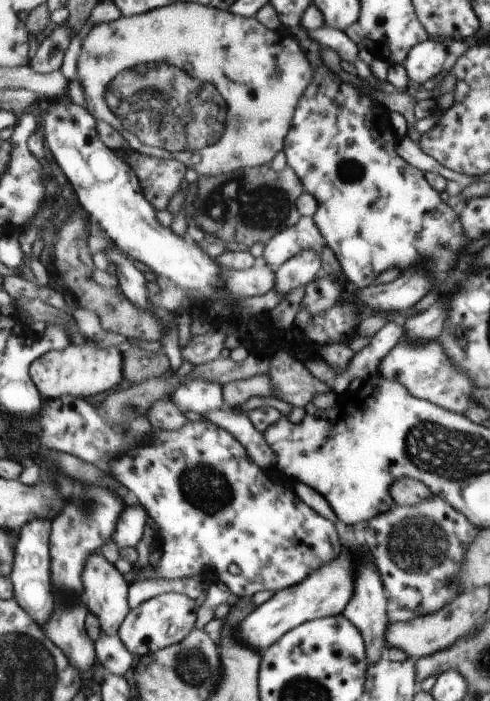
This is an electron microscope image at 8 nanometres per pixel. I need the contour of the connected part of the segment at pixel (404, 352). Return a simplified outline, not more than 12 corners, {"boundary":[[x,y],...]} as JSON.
{"boundary":[[401,337],[379,374],[463,414],[470,380],[436,340]]}

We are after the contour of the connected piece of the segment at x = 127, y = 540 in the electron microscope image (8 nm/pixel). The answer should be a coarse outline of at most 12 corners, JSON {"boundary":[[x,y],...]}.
{"boundary":[[128,504],[112,540],[123,549],[143,538],[147,509]]}

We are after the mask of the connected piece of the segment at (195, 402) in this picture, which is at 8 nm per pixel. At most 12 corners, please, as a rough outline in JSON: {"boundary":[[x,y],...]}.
{"boundary":[[189,378],[171,400],[184,412],[224,406],[222,385]]}

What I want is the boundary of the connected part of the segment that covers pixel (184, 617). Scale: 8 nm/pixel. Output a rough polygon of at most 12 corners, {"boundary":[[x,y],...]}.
{"boundary":[[165,593],[129,613],[120,637],[135,657],[196,629],[197,602]]}

